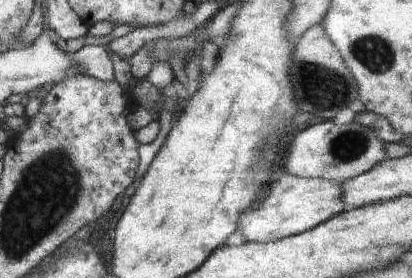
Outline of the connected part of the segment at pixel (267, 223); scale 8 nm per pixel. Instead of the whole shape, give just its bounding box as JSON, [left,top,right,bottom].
[239,173,347,243]

